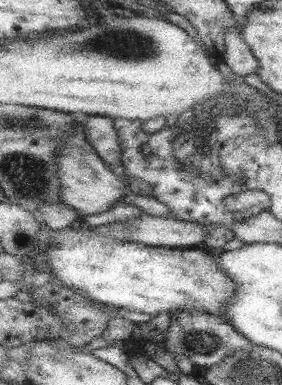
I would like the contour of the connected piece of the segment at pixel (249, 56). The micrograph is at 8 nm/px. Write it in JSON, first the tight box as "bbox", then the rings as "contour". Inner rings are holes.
{"bbox":[225,28,260,75],"contour":[[[227,28],[225,39],[227,43],[225,63],[233,67],[239,75],[257,74],[260,61],[249,42],[244,38],[244,34],[235,28]]]}

